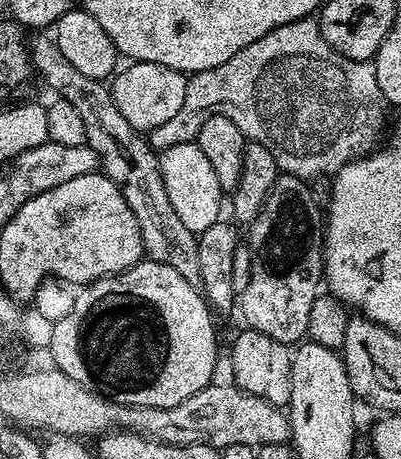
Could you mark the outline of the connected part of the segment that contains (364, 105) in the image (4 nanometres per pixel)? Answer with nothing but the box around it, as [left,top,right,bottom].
[149,17,385,181]

